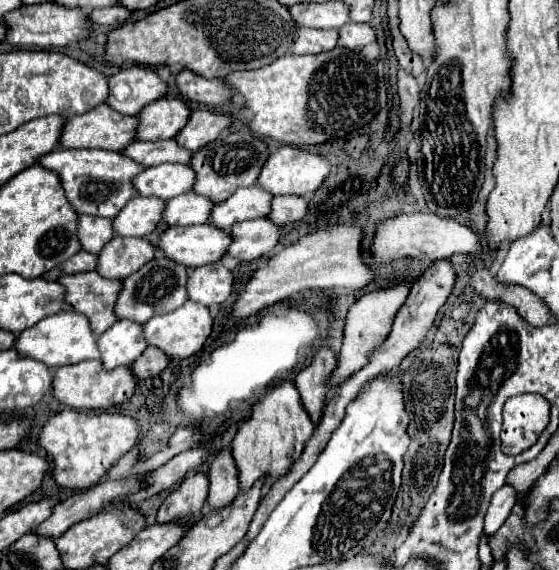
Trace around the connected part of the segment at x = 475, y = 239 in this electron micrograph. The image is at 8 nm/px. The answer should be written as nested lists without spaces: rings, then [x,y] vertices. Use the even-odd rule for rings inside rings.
[[[410,213],[410,215],[398,215],[394,219],[388,219],[376,229],[372,253],[376,263],[390,263],[402,257],[436,261],[436,259],[446,259],[454,253],[466,253],[480,259],[484,255],[484,247],[480,237],[468,225],[456,219],[446,219],[432,213]]]

